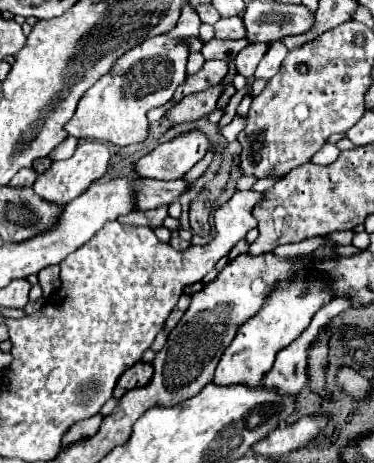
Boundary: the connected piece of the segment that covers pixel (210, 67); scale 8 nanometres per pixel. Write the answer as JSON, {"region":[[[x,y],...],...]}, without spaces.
{"region":[[[208,60],[204,64],[204,68],[194,74],[194,76],[188,76],[186,82],[176,90],[176,96],[174,96],[174,102],[178,102],[180,98],[188,96],[188,94],[194,94],[194,92],[200,92],[204,88],[210,88],[218,82],[224,80],[224,76],[228,74],[228,62],[222,62],[222,60]]]}

